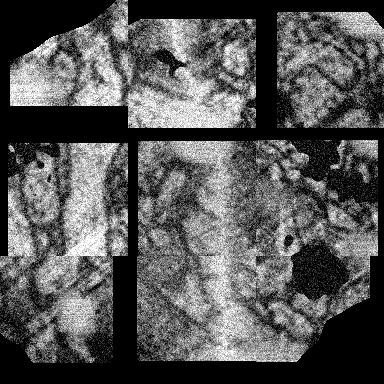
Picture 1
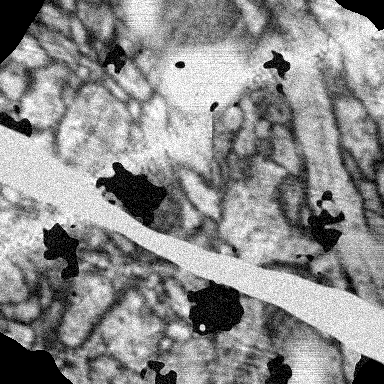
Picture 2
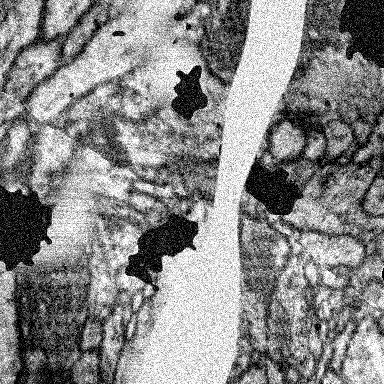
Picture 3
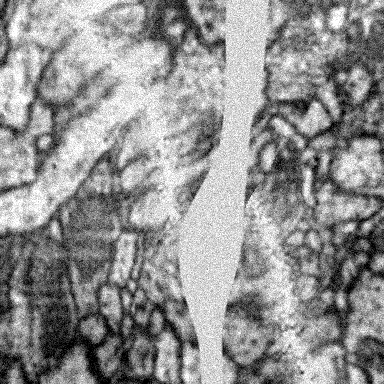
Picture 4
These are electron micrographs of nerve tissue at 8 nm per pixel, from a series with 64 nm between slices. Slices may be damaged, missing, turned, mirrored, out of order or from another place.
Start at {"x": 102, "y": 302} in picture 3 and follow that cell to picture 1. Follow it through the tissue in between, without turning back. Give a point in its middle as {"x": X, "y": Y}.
{"x": 163, "y": 256}

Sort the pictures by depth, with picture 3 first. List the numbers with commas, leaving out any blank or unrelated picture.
3, 2, 1, 4

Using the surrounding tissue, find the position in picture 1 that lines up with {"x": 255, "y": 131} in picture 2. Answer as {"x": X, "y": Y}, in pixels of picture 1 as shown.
{"x": 148, "y": 228}

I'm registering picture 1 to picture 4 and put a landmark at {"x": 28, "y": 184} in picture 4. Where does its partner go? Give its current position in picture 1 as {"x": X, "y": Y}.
{"x": 42, "y": 259}

